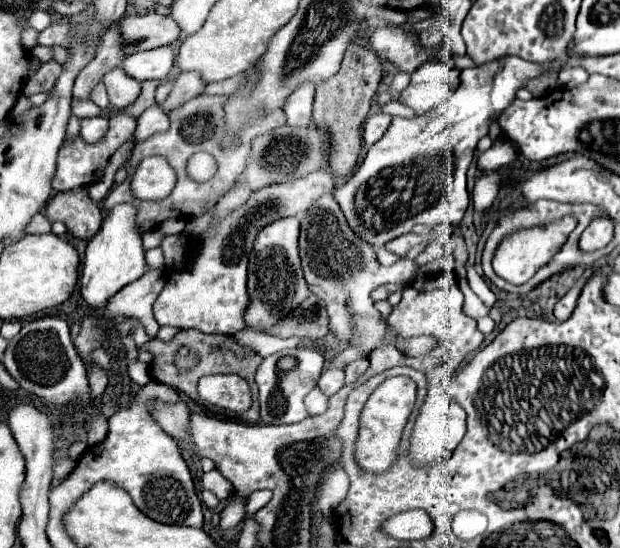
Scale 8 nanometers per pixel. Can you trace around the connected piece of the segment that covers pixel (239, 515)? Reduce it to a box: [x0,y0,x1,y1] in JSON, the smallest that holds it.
[220,494,246,530]

